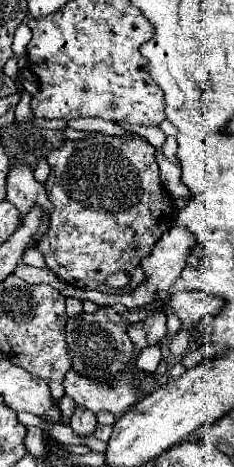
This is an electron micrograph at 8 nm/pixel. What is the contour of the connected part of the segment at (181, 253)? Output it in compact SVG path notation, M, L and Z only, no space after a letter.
M171 227L169 231L165 231L161 235L161 239L153 245L153 251L149 253L149 257L145 257L143 261L139 263L147 275L147 281L145 285L137 287L135 293L131 295L107 295L107 293L101 293L101 291L93 291L93 289L81 289L68 285L65 288L60 289L60 293L64 297L74 297L79 300L89 299L93 301L95 305L99 307L105 307L105 305L125 305L127 309L137 309L137 307L145 307L147 303L155 301L155 299L165 299L167 297L167 289L175 283L175 279L179 277L179 271L185 267L185 259L189 257L191 253L191 247L197 245L197 239L183 227Z

